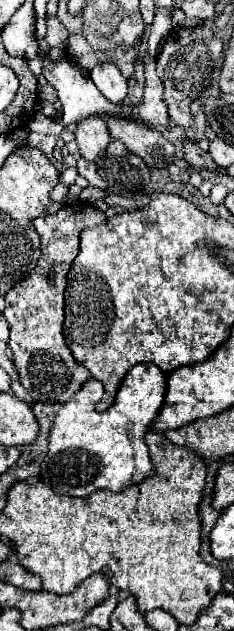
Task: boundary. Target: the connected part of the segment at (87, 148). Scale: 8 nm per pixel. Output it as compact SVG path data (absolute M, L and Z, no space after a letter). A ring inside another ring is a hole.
M89 116L81 122L77 122L75 140L77 140L77 146L79 146L79 154L85 160L93 162L99 156L99 152L107 148L109 140L111 140L111 134L109 134L103 118Z

